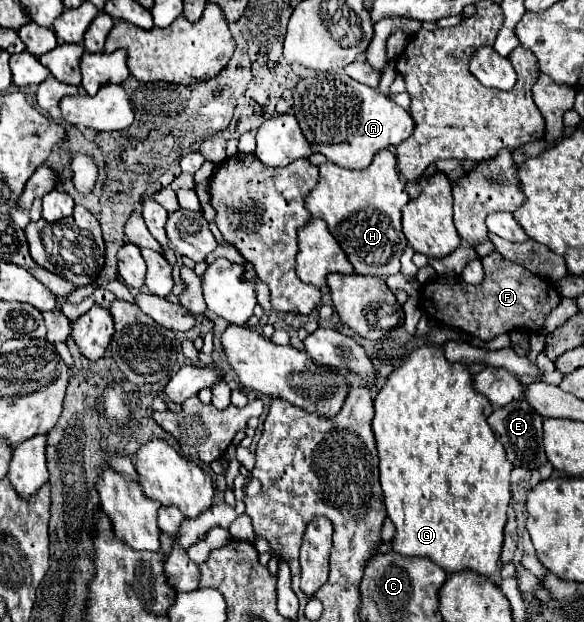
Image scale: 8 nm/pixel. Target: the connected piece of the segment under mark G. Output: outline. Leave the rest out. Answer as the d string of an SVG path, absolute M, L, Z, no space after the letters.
M432 345L414 349L402 367L394 369L374 399L374 437L380 459L380 483L388 517L396 525L392 549L400 555L430 557L446 573L472 569L494 575L502 549L502 531L510 503L510 471L504 445L488 425L492 403L474 389L474 377L466 363L448 363L444 350Z

